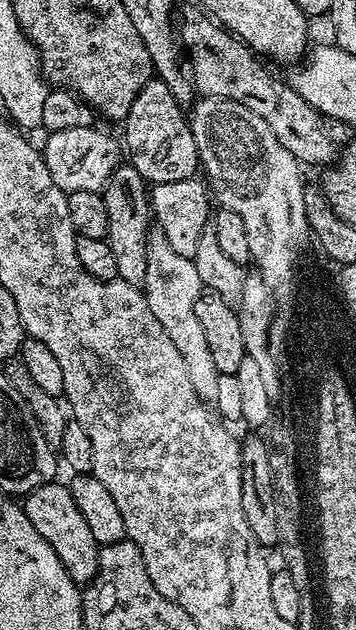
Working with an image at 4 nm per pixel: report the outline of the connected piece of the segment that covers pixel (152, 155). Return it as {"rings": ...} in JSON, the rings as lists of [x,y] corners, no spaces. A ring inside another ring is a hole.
{"rings":[[[153,77],[143,86],[141,93],[137,93],[137,101],[133,101],[133,109],[129,109],[125,126],[127,126],[127,132],[121,135],[121,139],[125,144],[126,158],[127,155],[131,158],[128,159],[130,166],[135,167],[137,173],[141,173],[141,177],[146,179],[148,184],[196,178],[200,170],[197,141],[193,141],[191,124],[184,108],[173,97],[173,93],[169,93],[169,85],[165,85],[162,79]]]}

